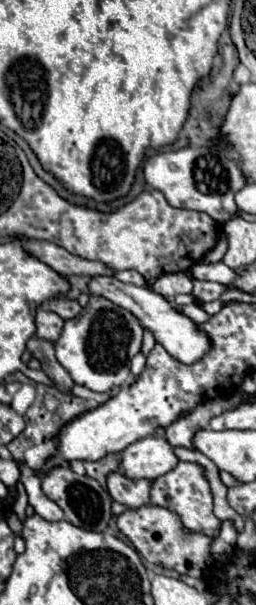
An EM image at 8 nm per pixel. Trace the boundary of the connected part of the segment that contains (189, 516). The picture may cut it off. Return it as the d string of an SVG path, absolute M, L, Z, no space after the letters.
M178 462L178 466L174 470L170 470L168 474L164 474L160 478L156 478L152 482L150 502L180 514L184 526L192 532L202 532L202 534L208 534L212 538L216 538L220 534L220 524L222 522L212 512L212 492L210 492L210 486L208 486L206 478L204 478L204 472L198 464Z

